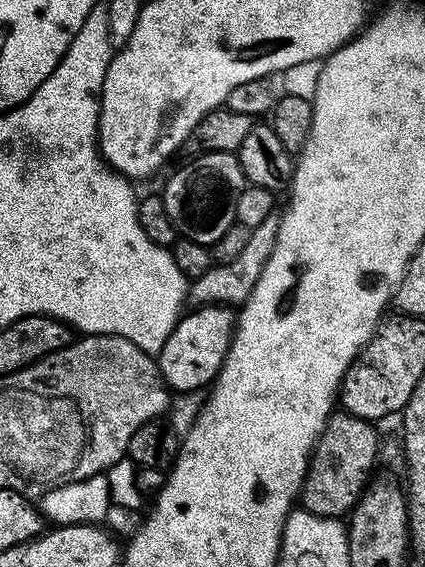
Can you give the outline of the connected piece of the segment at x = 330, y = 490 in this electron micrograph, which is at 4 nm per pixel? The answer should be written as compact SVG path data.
M346 412L332 413L311 453L301 491L302 509L322 518L342 519L350 515L364 490L368 489L371 469L379 458L379 434L375 429L363 418Z

